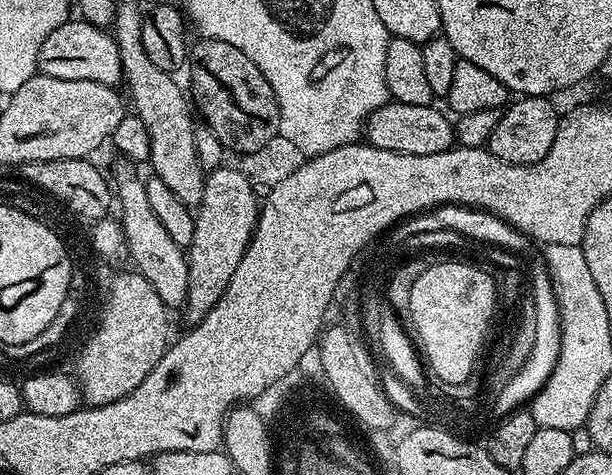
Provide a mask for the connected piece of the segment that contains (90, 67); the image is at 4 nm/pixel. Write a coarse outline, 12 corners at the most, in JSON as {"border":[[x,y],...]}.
{"border":[[69,18],[42,42],[50,78],[124,80],[113,33]]}

